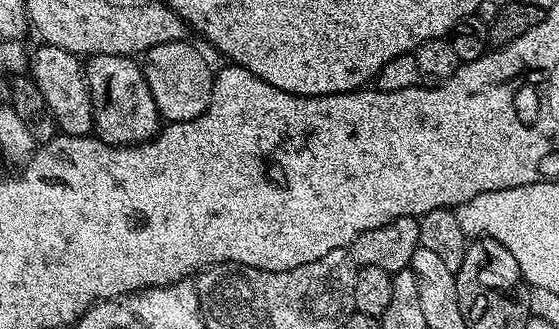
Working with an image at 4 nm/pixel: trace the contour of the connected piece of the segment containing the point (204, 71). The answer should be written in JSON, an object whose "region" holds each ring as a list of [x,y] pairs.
{"region":[[[175,40],[151,46],[141,59],[141,66],[149,84],[150,93],[157,102],[160,118],[167,123],[195,120],[208,107],[212,97],[214,72],[206,59],[191,42]]]}

